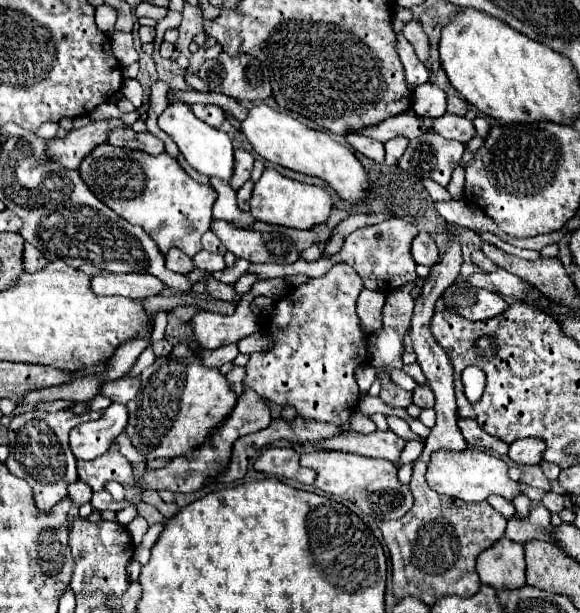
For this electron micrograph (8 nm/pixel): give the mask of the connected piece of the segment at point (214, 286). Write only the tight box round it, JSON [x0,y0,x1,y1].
[206,279,238,303]

